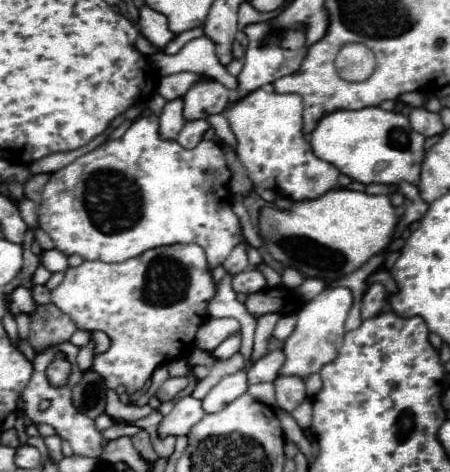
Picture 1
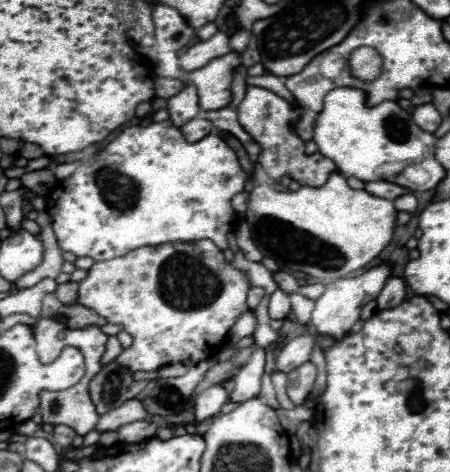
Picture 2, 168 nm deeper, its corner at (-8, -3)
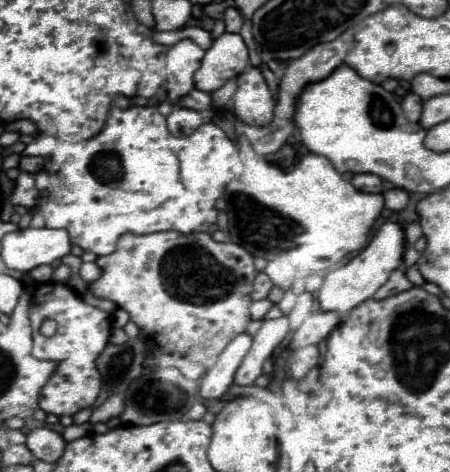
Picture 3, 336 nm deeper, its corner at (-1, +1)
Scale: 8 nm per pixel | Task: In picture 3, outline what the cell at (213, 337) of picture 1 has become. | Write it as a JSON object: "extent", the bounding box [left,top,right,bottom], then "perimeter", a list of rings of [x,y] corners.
{"extent":[251,300,273,320],"perimeter":[[[259,300],[259,302],[253,302],[251,304],[251,320],[263,320],[267,310],[271,308],[273,304],[269,300]]]}

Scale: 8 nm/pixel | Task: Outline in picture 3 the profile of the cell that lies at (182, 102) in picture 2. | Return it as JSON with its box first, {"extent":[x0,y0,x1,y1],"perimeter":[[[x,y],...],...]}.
{"extent":[167,40,205,104],"perimeter":[[[179,40],[167,54],[167,100],[179,104],[193,90],[193,72],[199,68],[205,50],[191,40]]]}

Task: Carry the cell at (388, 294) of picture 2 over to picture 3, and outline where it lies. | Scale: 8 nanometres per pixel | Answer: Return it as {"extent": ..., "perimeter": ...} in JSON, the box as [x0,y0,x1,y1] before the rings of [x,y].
{"extent":[375,270,413,300],"perimeter":[[[395,270],[391,276],[389,276],[389,280],[375,292],[375,300],[383,300],[383,298],[387,298],[387,296],[391,296],[391,294],[397,294],[397,292],[403,292],[403,290],[409,290],[409,288],[413,288],[413,284],[405,278],[405,274],[401,272],[401,270]]]}

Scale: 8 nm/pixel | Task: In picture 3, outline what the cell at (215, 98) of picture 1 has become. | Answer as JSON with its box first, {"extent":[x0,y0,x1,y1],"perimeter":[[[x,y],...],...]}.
{"extent":[195,34,249,92],"perimeter":[[[221,34],[205,52],[199,70],[195,72],[195,88],[215,92],[227,80],[235,78],[249,64],[247,46],[239,34]]]}

